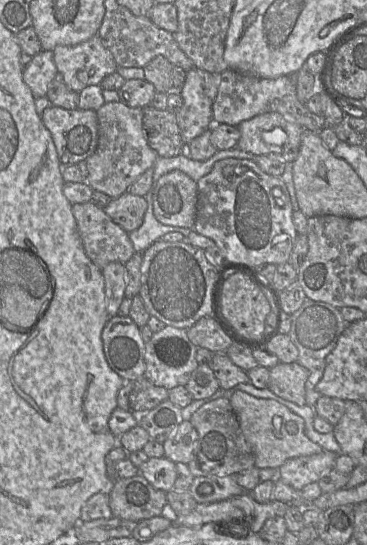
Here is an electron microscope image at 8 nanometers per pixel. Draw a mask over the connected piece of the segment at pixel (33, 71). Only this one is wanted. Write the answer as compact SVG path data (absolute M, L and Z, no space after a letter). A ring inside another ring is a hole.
M41 50L41 52L32 57L31 63L22 71L22 78L34 97L45 97L49 85L57 73L53 52Z

